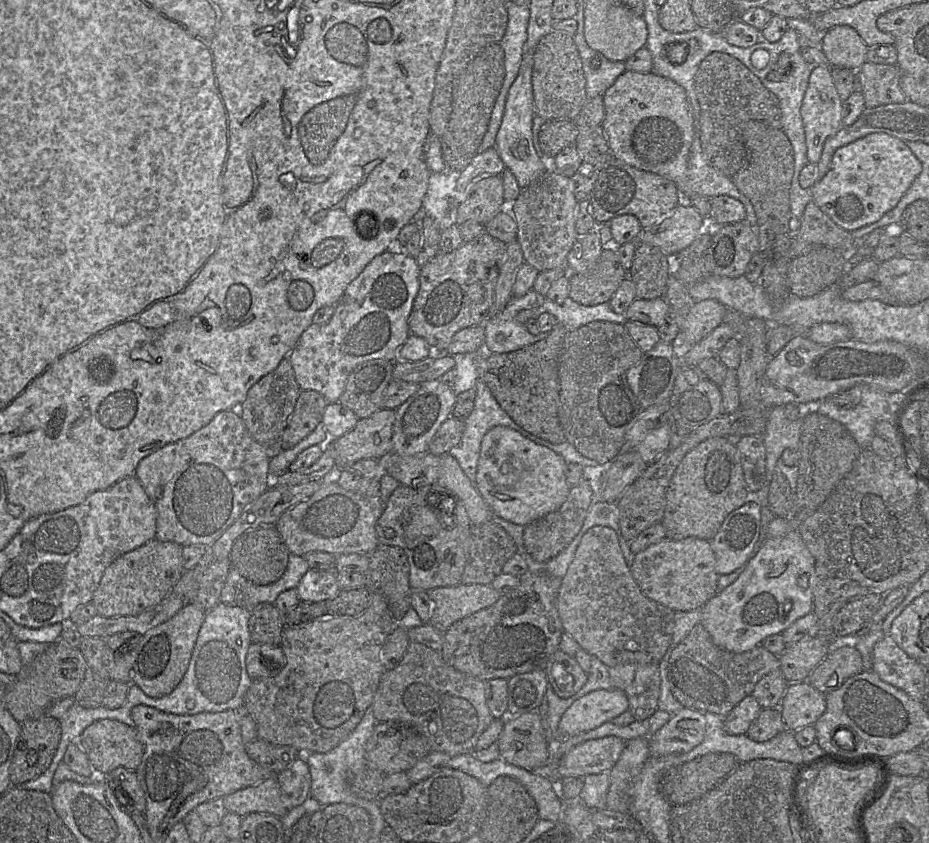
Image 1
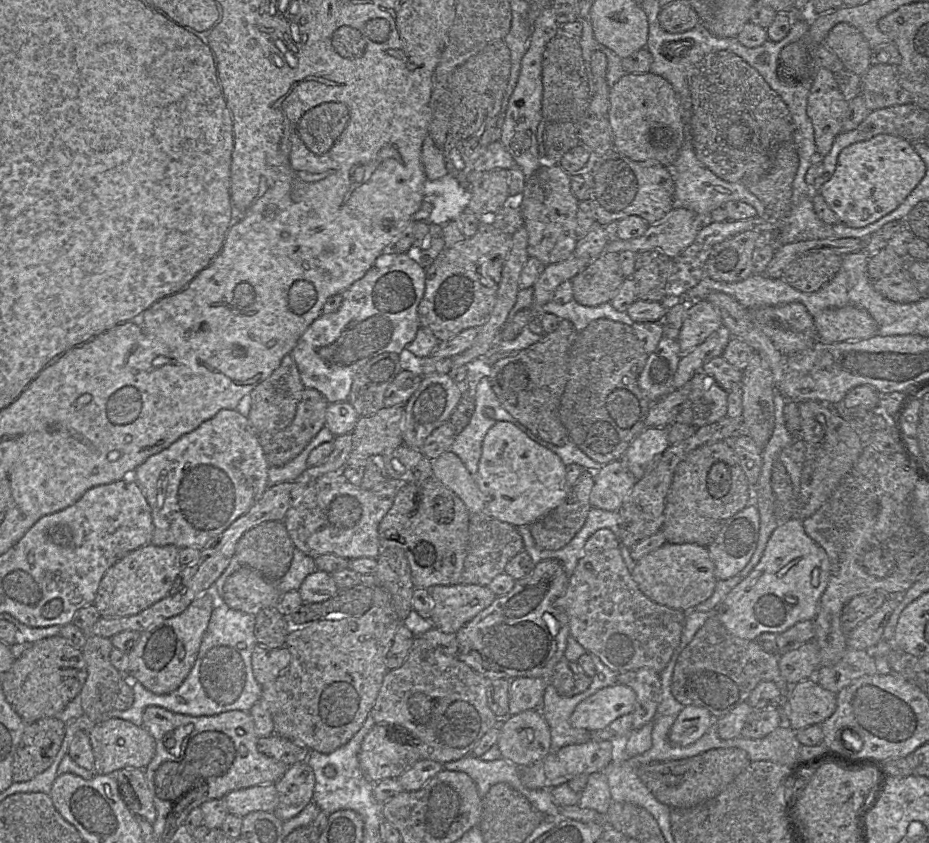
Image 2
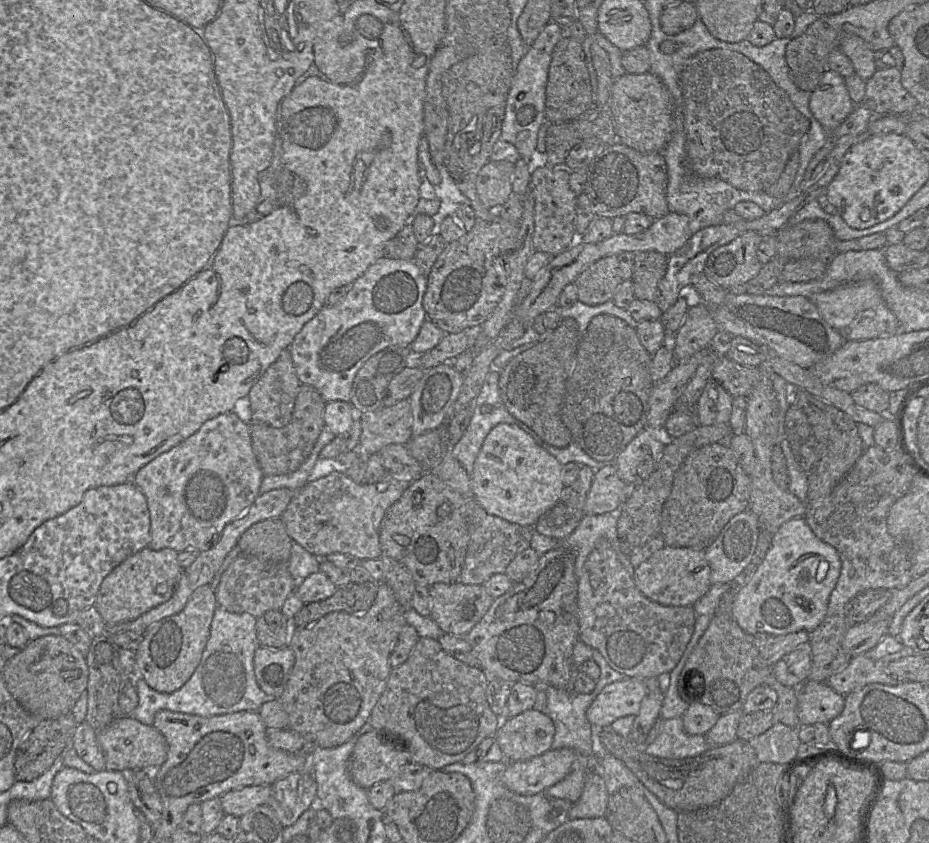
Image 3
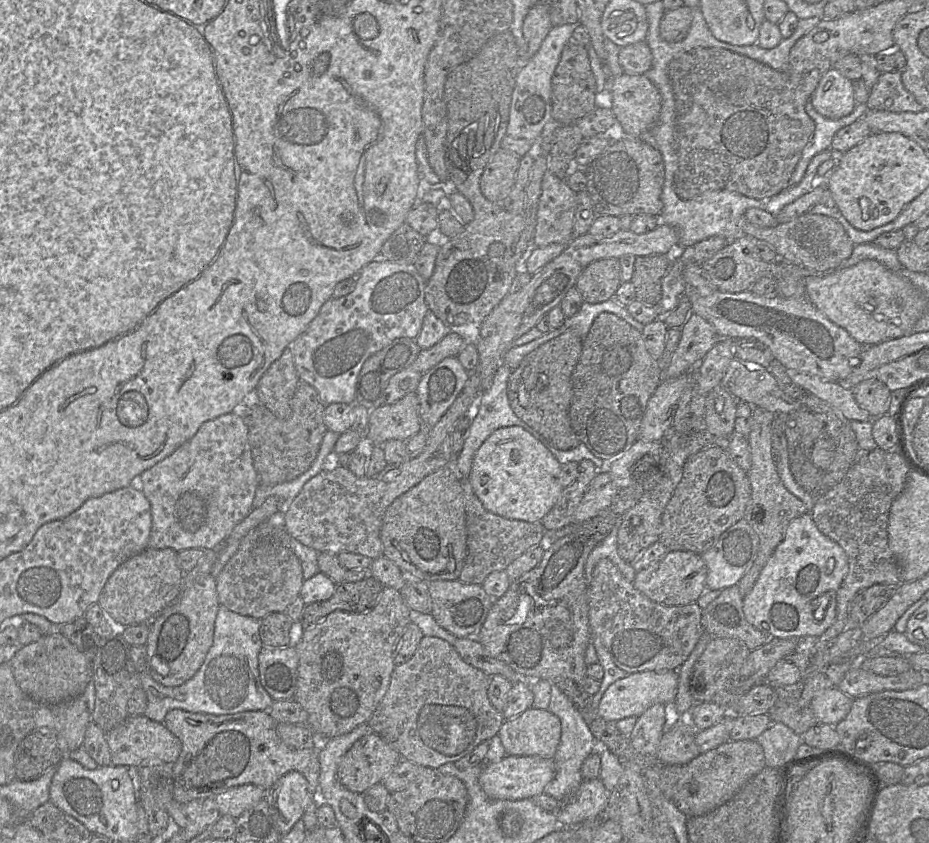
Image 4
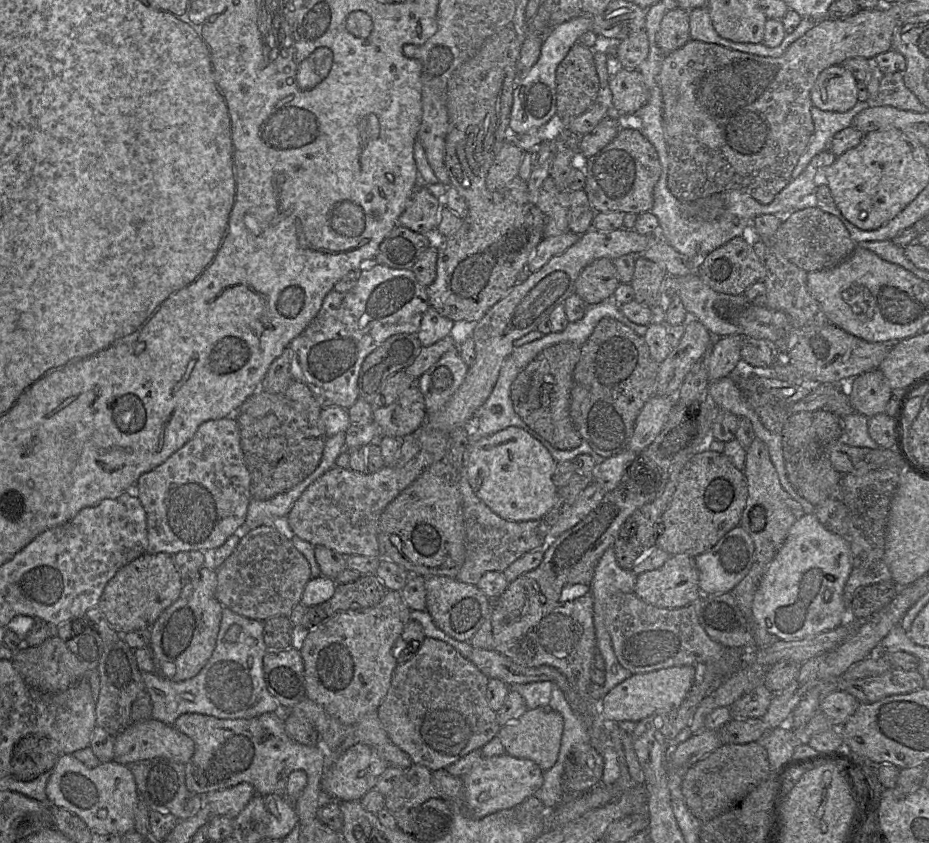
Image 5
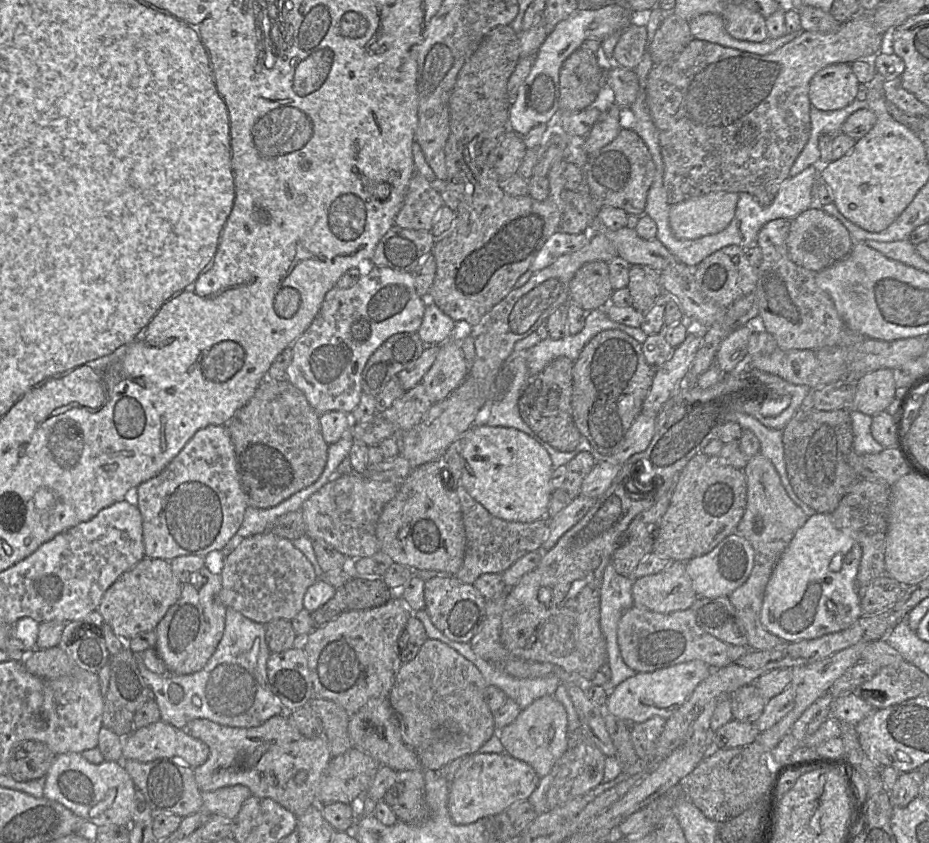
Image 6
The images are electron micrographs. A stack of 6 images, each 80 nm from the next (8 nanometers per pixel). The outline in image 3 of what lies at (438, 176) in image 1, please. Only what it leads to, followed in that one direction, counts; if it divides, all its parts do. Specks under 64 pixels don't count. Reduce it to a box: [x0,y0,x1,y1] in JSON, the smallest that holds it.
[420,161,469,225]

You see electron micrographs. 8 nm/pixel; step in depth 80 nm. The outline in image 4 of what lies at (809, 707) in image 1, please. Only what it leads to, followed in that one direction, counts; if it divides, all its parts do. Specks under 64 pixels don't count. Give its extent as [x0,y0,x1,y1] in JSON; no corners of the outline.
[811,687,854,726]

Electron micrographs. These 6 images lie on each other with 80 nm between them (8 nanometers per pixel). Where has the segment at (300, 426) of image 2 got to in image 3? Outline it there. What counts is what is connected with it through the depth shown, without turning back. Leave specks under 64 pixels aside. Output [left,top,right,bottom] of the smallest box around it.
[247,384,326,476]

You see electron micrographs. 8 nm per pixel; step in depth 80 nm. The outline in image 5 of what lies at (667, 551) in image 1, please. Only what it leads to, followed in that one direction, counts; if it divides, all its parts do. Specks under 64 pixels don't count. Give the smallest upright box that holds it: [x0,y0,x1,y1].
[634,555,702,608]

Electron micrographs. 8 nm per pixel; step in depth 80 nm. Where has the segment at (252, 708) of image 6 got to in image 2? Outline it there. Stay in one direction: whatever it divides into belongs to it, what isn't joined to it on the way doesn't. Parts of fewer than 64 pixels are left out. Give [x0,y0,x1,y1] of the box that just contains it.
[102,601,261,727]

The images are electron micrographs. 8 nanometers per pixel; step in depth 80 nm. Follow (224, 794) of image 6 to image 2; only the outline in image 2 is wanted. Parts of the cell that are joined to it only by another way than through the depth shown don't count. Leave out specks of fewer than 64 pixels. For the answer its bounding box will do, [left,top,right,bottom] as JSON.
[222,784,278,818]

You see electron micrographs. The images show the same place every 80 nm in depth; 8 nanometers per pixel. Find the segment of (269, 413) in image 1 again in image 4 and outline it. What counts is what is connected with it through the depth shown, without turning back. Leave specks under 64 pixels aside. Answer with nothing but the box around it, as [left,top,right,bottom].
[255,348,300,419]

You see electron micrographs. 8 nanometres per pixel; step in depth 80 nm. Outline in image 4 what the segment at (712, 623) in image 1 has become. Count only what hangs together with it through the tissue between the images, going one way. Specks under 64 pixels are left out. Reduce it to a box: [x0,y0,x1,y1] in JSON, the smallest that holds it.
[743,513,848,645]

